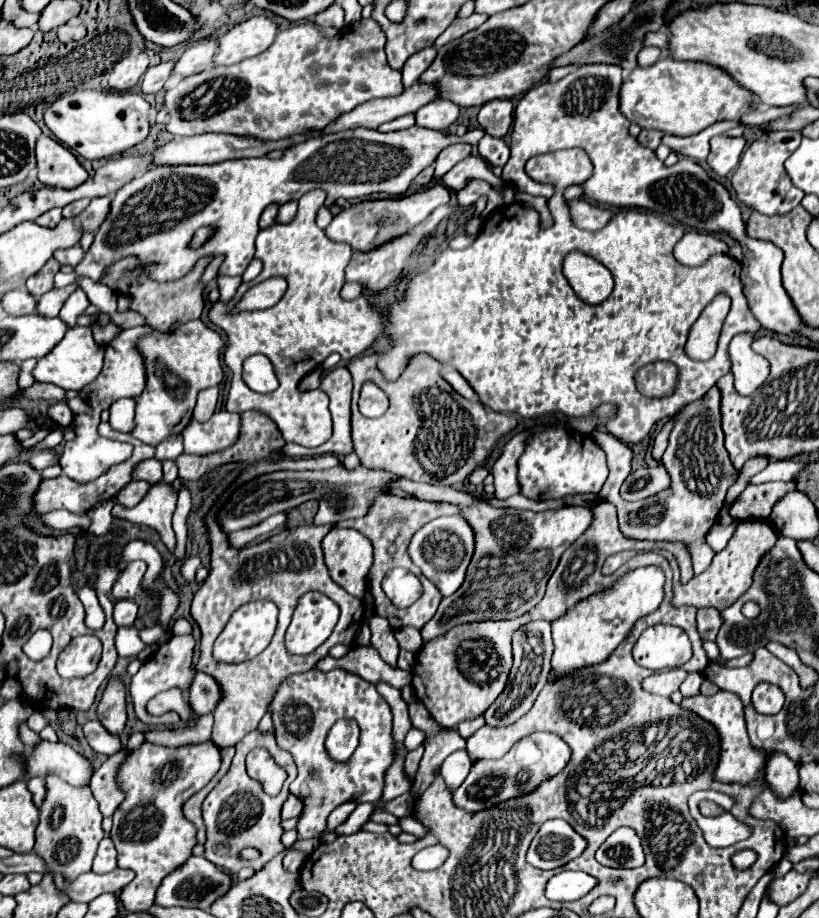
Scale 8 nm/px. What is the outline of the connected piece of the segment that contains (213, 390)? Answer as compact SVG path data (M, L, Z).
M211 387L200 391L197 397L192 419L198 422L204 422L210 419L215 412L218 396L218 387Z

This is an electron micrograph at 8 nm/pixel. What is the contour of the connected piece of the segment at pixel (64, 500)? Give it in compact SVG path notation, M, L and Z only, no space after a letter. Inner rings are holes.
M100 423L98 433L100 433L102 437L108 437L108 439L116 439L116 441L132 443L132 447L134 447L132 457L130 457L128 461L120 463L120 465L110 467L106 473L102 473L98 479L94 479L94 481L86 483L86 485L76 483L76 481L72 481L72 479L66 477L66 475L60 475L60 477L54 477L54 479L42 479L42 483L40 483L40 487L38 487L36 495L34 495L32 509L30 509L32 515L42 515L42 513L48 513L48 511L54 511L54 509L68 509L70 513L74 514L87 513L88 510L90 510L95 504L101 502L101 500L114 499L116 493L132 481L132 473L134 473L136 465L138 465L140 461L144 461L144 459L154 457L154 447L150 447L150 445L146 445L146 443L140 443L140 441L134 439L132 435L126 435L126 433L114 431L108 423Z

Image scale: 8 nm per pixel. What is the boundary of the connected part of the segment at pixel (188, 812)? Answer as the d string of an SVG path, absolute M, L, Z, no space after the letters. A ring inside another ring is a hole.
M220 769L218 771L218 775L202 789L202 791L198 791L194 797L190 797L186 803L184 803L184 817L190 821L190 823L194 823L194 827L196 827L196 841L202 845L204 841L206 841L206 829L204 829L204 823L202 823L202 811L200 811L200 805L202 805L202 801L206 799L206 795L212 791L212 787L218 783L218 777L222 777L224 775L224 769Z

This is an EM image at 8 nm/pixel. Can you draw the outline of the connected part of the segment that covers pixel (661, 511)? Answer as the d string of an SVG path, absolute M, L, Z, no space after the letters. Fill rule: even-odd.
M712 387L702 399L690 403L676 415L674 427L670 433L668 447L664 451L662 461L666 465L672 465L672 487L646 497L644 501L624 501L618 495L622 483L631 473L633 452L628 449L620 439L614 439L606 431L604 423L616 415L616 407L600 407L596 415L590 415L588 419L564 419L564 415L552 415L558 423L580 431L584 435L590 435L596 439L596 443L604 449L606 454L609 476L600 491L600 501L608 501L618 509L618 523L622 535L636 541L678 541L684 543L690 557L694 573L702 573L704 567L710 565L714 551L706 543L706 535L710 527L714 525L714 519L724 503L724 497L730 489L730 485L738 479L739 471L728 459L728 451L724 449L724 433L720 429L720 393L716 387Z

